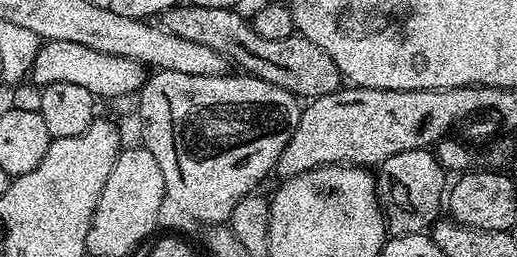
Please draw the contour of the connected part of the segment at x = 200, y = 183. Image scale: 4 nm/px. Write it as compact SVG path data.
M155 70L142 84L137 99L138 115L142 118L141 142L156 157L160 173L164 173L167 200L196 222L209 225L225 224L238 202L251 194L269 171L277 168L284 145L296 133L303 108L299 96L245 73L192 77L192 73Z

